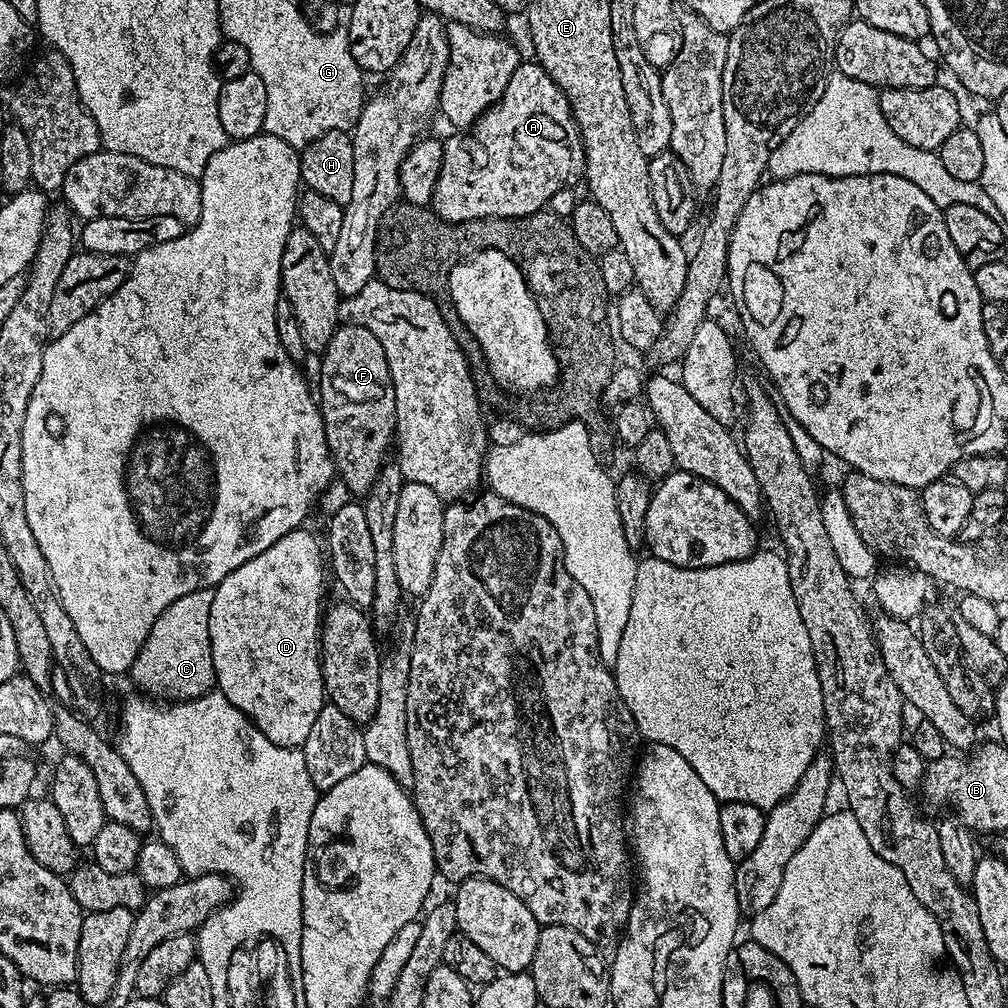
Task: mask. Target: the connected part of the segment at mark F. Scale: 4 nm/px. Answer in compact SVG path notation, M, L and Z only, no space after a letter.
M340 324L319 360L318 403L320 417L324 423L328 453L332 456L332 467L338 480L341 480L350 491L366 494L379 476L382 465L389 459L396 434L394 386L390 376L390 366L382 350L382 342L378 342L378 338L374 338L374 334L366 330L366 326Z

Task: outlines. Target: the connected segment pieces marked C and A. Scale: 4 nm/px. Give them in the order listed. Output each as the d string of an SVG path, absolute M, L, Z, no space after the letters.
M199 588L162 610L130 669L130 677L141 688L137 688L141 693L179 702L213 691L216 675L210 650L210 602L214 602L213 589Z
M521 62L504 96L467 130L444 140L442 170L431 209L452 224L482 218L529 216L548 204L571 180L584 175L584 143L566 94L538 62Z

